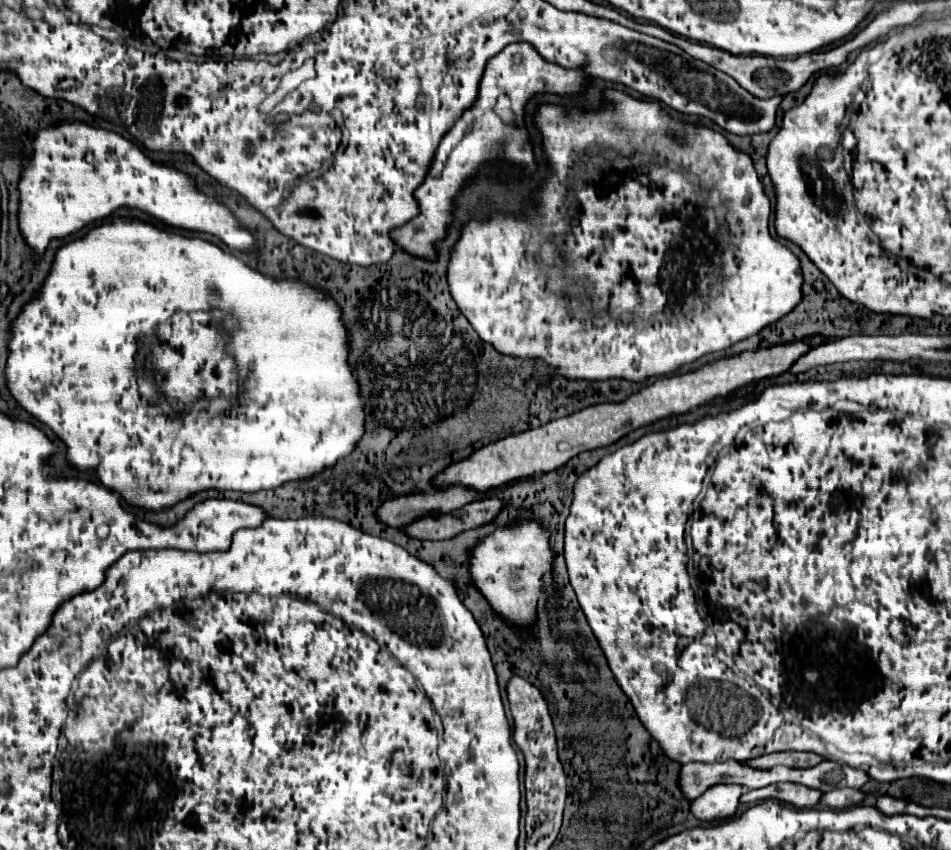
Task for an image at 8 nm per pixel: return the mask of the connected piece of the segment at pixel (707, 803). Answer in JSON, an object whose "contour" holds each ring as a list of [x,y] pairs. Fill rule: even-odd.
{"contour":[[[718,784],[718,786],[706,790],[706,794],[702,794],[700,798],[696,798],[692,802],[690,810],[702,822],[730,818],[736,814],[736,810],[740,806],[740,796],[744,792],[746,792],[746,788],[742,788],[738,784]]]}

